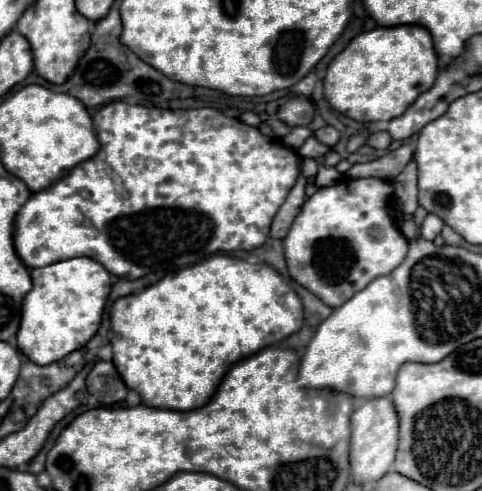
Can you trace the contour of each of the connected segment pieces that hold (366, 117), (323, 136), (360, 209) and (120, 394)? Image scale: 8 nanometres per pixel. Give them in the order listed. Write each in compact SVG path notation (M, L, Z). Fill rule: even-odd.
M424 26L374 28L358 34L328 66L324 94L334 110L358 120L376 122L398 118L414 104L418 94L430 90L438 76L438 56L430 32Z
M324 126L324 128L316 130L312 136L314 136L318 142L326 144L328 148L334 148L334 146L340 142L340 132L338 132L334 126Z
M344 178L334 186L318 188L284 238L290 276L314 292L324 304L338 308L374 278L390 274L406 256L408 240L390 216L392 182L380 178Z
M98 362L88 374L88 392L96 396L102 404L116 404L126 400L128 388L122 382L118 370L112 362Z

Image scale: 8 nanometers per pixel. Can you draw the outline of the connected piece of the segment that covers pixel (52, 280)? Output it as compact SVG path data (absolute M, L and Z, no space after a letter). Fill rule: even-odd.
M92 258L60 260L32 270L32 290L22 302L18 348L36 364L46 366L82 348L100 328L102 312L112 290L110 272Z

